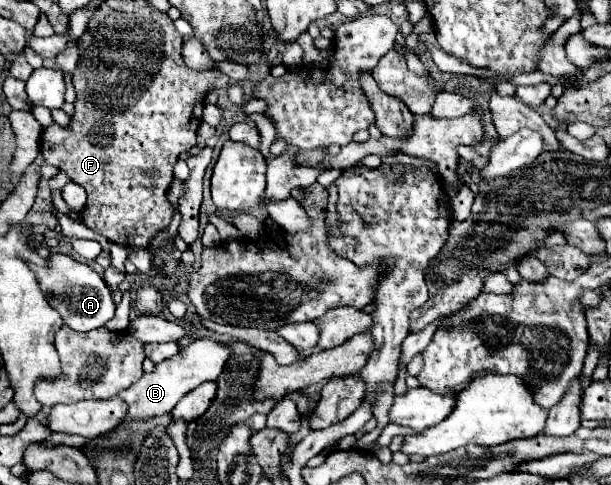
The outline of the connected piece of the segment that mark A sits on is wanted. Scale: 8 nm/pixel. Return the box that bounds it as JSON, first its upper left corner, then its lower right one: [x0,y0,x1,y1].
[35,254,115,332]

